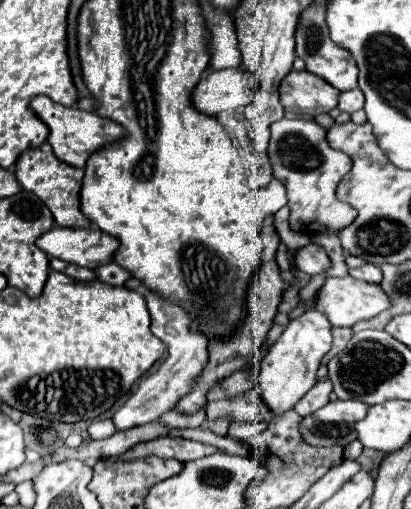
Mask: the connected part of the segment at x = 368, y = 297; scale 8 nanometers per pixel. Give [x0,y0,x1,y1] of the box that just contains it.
[313,276,389,326]

